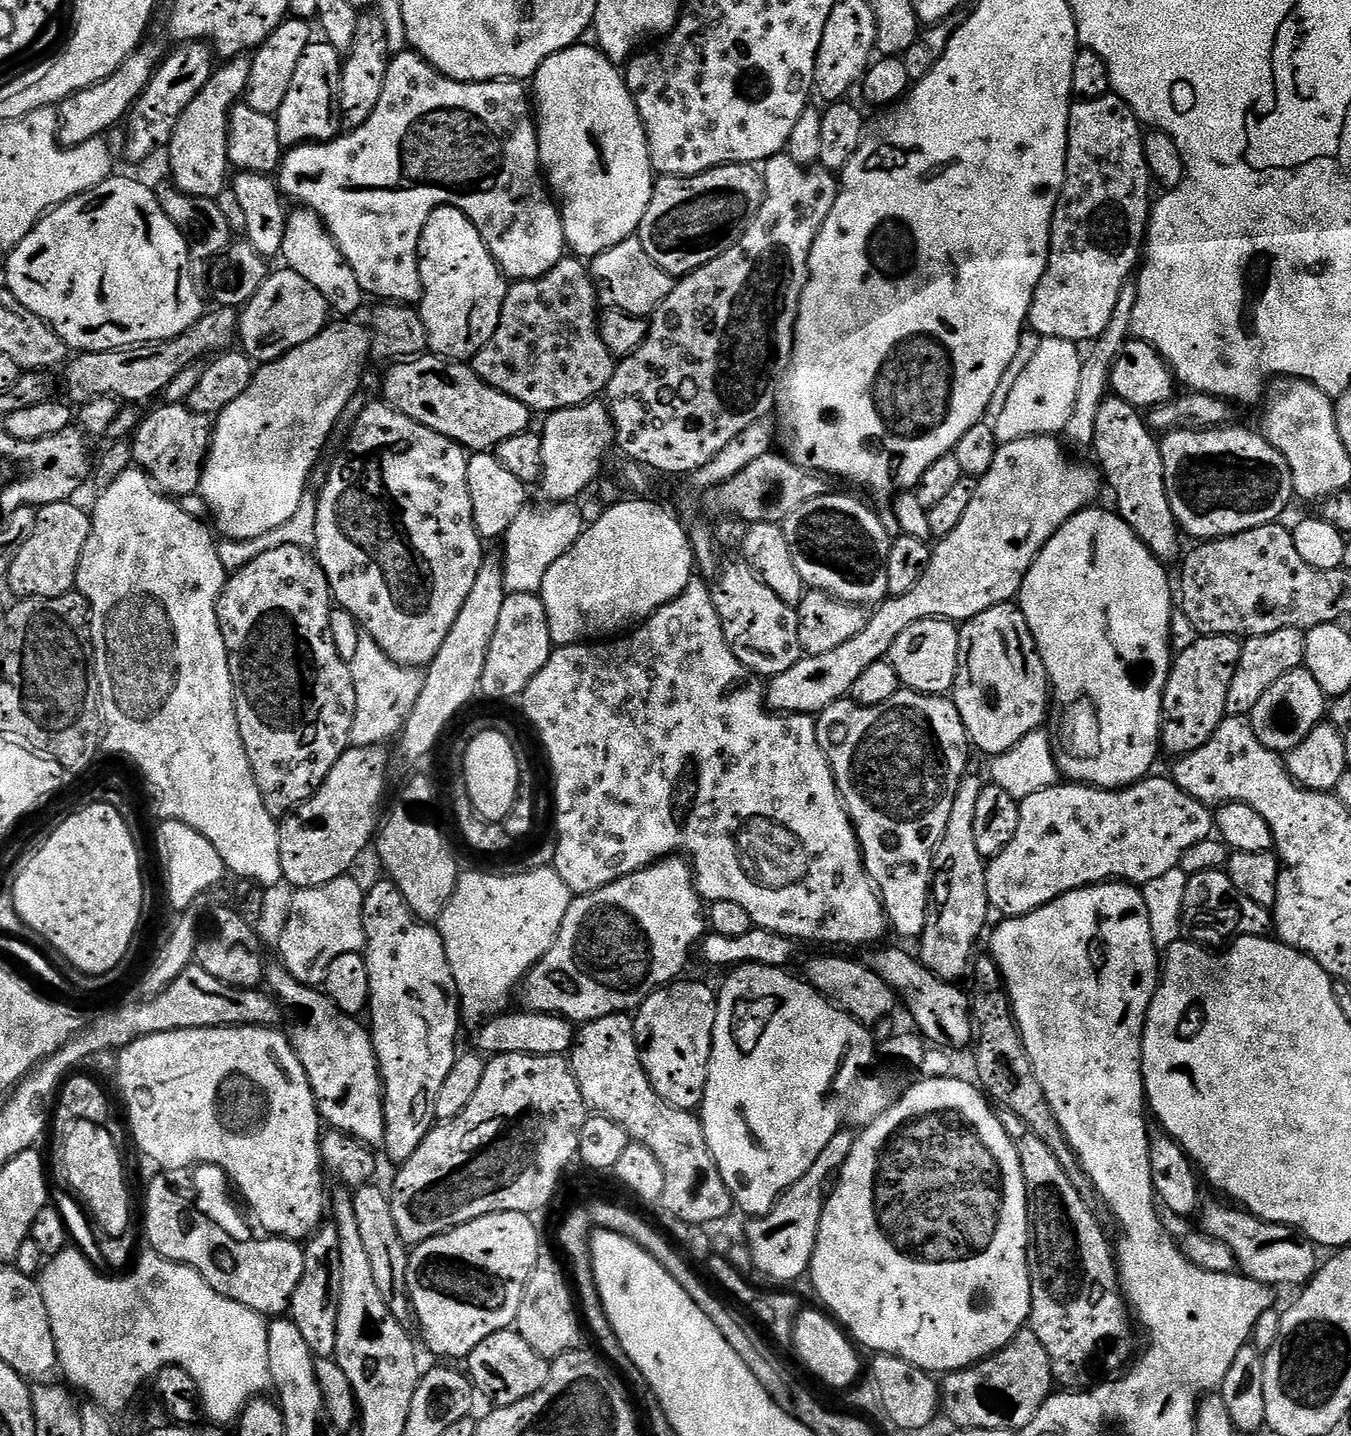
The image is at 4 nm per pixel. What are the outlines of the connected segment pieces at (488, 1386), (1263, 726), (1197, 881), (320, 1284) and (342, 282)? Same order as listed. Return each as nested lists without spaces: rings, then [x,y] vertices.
[[[505,1330],[490,1334],[466,1357],[467,1375],[470,1377],[475,1391],[480,1392],[497,1408],[514,1406],[514,1402],[522,1402],[522,1398],[530,1398],[546,1386],[546,1378],[550,1367],[549,1361],[538,1355],[515,1330]]]
[[[1303,666],[1290,670],[1290,674],[1282,674],[1266,694],[1254,706],[1250,723],[1258,742],[1272,752],[1287,754],[1293,752],[1301,742],[1325,719],[1326,697],[1322,686],[1318,686],[1314,674]]]
[[[1227,871],[1203,872],[1189,876],[1186,886],[1186,898],[1182,898],[1184,918],[1189,925],[1201,924],[1204,928],[1213,928],[1227,938],[1241,936],[1268,936],[1274,928],[1274,916],[1269,909],[1250,902],[1234,882],[1230,882]]]
[[[328,1222],[316,1229],[303,1245],[304,1269],[302,1282],[298,1282],[298,1290],[294,1290],[292,1305],[287,1315],[298,1326],[306,1346],[310,1346],[312,1355],[317,1358],[332,1358],[338,1346],[338,1298],[340,1297],[340,1259],[338,1250],[338,1230],[336,1225]]]
[[[293,207],[288,214],[286,222],[286,238],[282,242],[282,260],[285,260],[291,271],[302,274],[322,298],[326,298],[329,309],[337,317],[352,318],[357,314],[360,303],[366,300],[366,294],[354,275],[354,270],[346,262],[342,250],[334,242],[334,238],[328,232],[318,214],[309,212],[307,208]]]

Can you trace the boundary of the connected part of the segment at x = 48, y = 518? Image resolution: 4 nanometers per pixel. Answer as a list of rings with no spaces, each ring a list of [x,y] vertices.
[[[59,500],[43,505],[36,513],[34,534],[30,534],[26,546],[18,550],[14,566],[10,566],[6,584],[12,587],[13,597],[58,598],[73,591],[82,550],[90,538],[91,529],[91,515],[87,511],[83,512],[76,502]]]

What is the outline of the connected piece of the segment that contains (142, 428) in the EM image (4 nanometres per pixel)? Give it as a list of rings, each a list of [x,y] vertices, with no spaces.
[[[184,402],[161,405],[139,423],[131,439],[133,465],[141,468],[166,496],[179,498],[199,492],[204,464],[212,446],[213,417],[192,411]]]

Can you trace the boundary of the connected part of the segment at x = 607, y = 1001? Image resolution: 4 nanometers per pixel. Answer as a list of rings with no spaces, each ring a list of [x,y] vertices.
[[[680,854],[666,856],[649,868],[618,878],[618,882],[593,892],[579,893],[570,902],[550,950],[522,981],[524,1000],[528,1003],[525,1005],[533,1012],[564,1016],[577,1026],[639,1009],[651,992],[673,983],[683,973],[680,971],[687,966],[688,955],[706,935],[705,912],[706,904],[696,891],[691,863]]]

